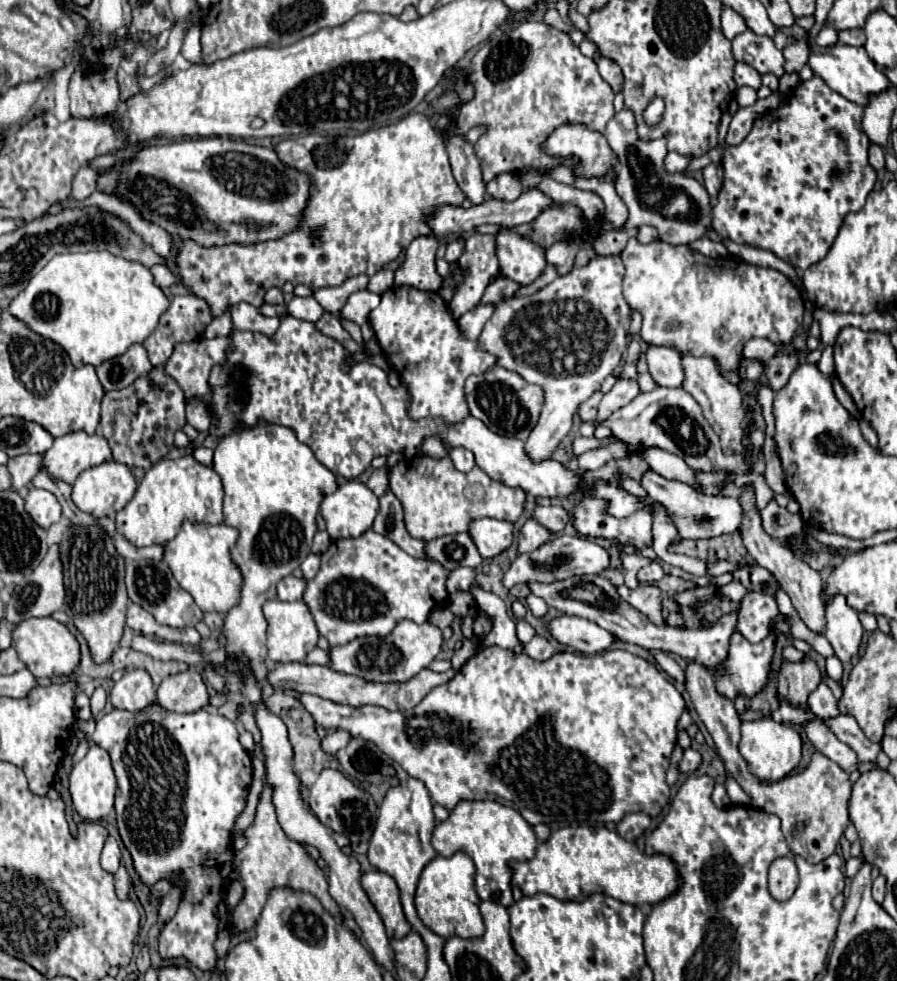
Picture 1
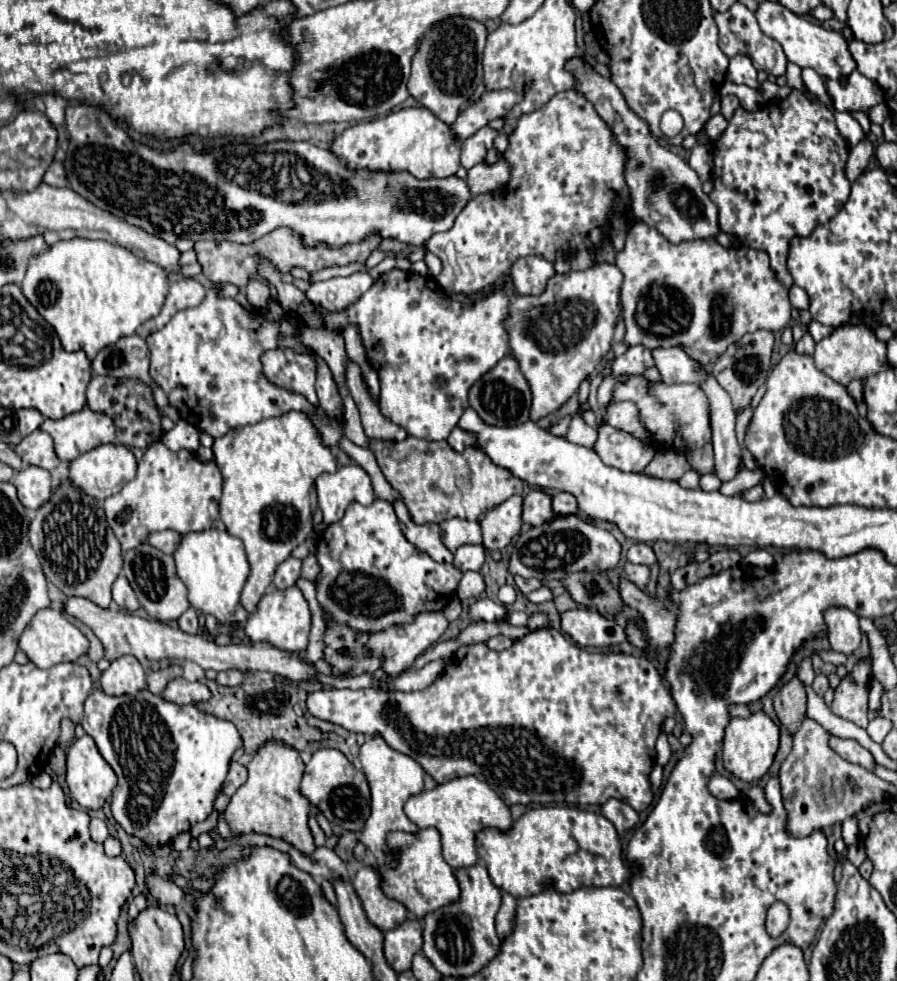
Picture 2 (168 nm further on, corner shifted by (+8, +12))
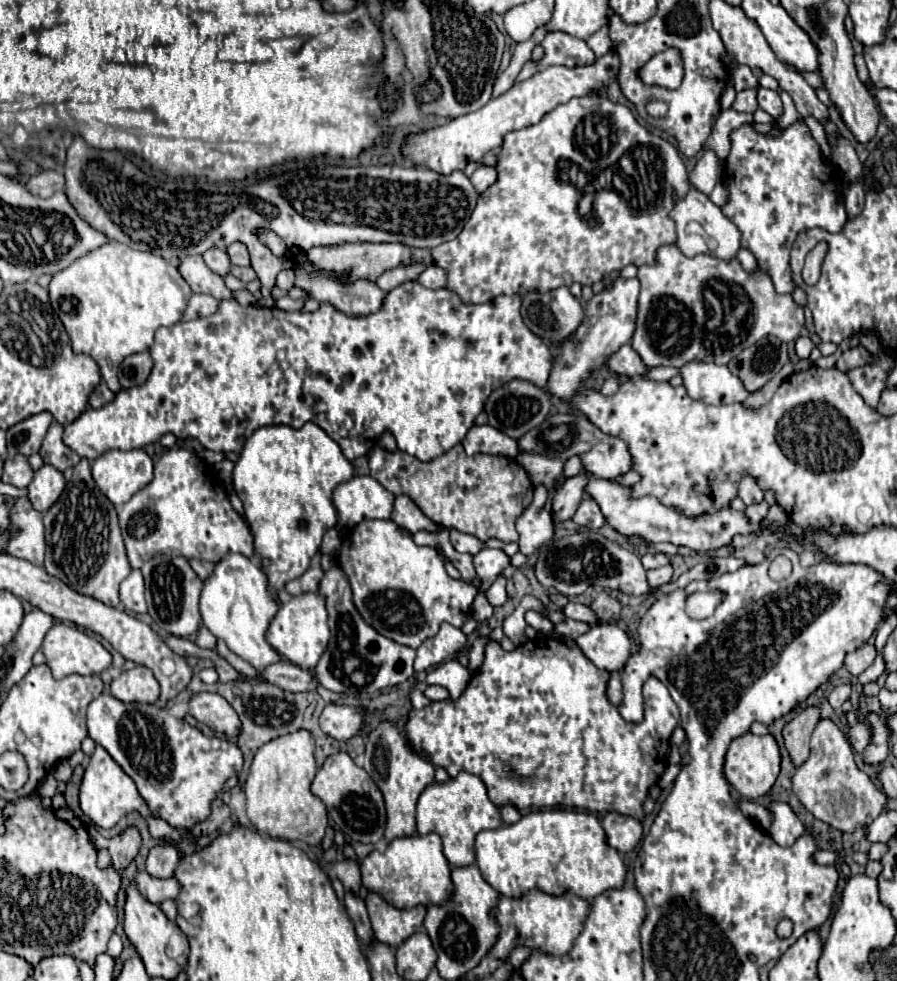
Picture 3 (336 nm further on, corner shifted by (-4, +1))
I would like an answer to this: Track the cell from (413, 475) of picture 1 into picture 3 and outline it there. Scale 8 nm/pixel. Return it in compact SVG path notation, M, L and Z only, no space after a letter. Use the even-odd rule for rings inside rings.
M458 443L450 451L430 461L420 461L404 451L388 453L380 445L374 445L368 461L370 475L376 481L380 481L394 495L412 497L422 513L438 525L470 533L480 541L490 537L496 537L504 543L518 541L516 519L532 503L534 485L516 459L482 453L468 457Z

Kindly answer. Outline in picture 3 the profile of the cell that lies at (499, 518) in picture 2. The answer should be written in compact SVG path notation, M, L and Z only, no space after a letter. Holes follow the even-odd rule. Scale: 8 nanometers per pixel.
M538 485L532 505L516 521L516 529L520 535L518 545L524 555L532 555L554 537L554 521L550 511L546 509L546 501L548 489L544 485Z

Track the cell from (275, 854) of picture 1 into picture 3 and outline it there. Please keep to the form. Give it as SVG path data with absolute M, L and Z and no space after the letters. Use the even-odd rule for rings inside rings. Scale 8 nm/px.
M298 729L290 735L282 735L264 743L254 755L244 785L248 799L248 817L256 831L276 839L318 845L328 827L328 813L324 803L310 791L314 775L314 739L306 729Z

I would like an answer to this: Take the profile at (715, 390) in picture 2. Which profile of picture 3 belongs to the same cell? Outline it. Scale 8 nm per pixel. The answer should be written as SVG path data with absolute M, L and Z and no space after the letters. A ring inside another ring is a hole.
M744 477L740 481L740 499L746 505L760 503L760 501L764 501L764 491L756 485L756 481L752 481L752 477Z

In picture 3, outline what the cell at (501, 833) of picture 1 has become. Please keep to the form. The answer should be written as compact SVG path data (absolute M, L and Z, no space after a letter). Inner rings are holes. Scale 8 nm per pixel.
M458 773L454 779L446 783L428 785L416 807L416 831L420 835L438 833L442 839L442 851L450 865L464 867L474 863L474 837L484 829L498 829L502 825L498 807L488 799L484 783L480 777L472 773Z

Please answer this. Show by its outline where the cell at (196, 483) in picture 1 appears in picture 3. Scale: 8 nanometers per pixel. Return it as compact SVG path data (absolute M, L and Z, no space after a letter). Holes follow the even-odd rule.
M178 447L166 451L158 463L154 465L154 479L144 489L140 489L128 503L124 503L118 511L122 537L126 545L126 555L132 567L142 567L148 559L154 555L180 555L184 559L200 557L204 561L218 563L228 553L242 553L246 557L254 557L254 539L240 519L240 515L232 509L228 495L222 487L222 483L216 479L212 467L204 463L196 453Z

